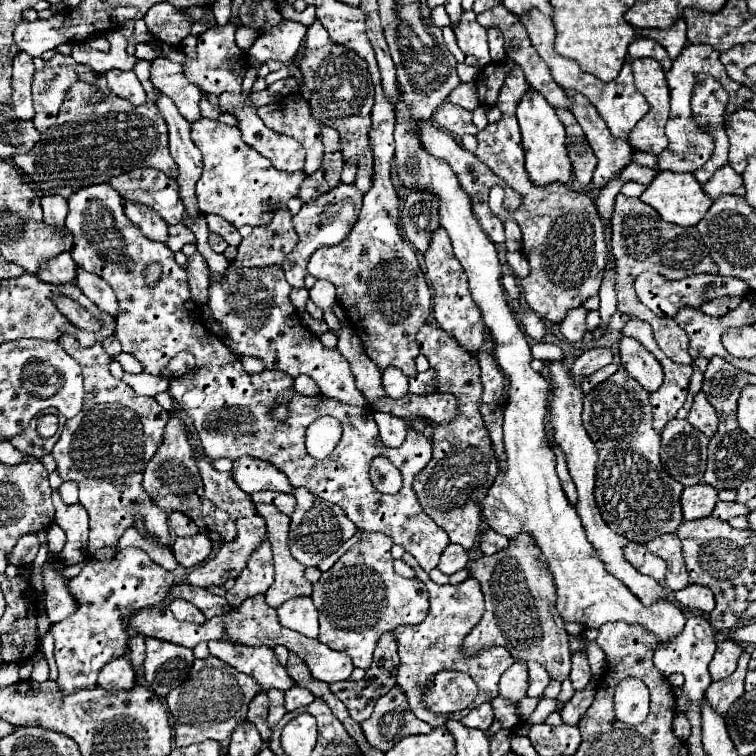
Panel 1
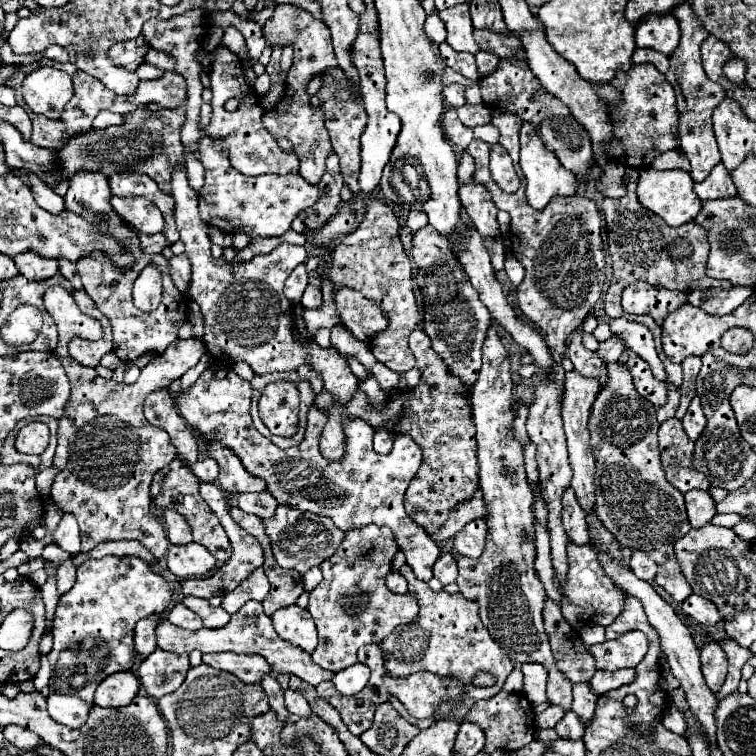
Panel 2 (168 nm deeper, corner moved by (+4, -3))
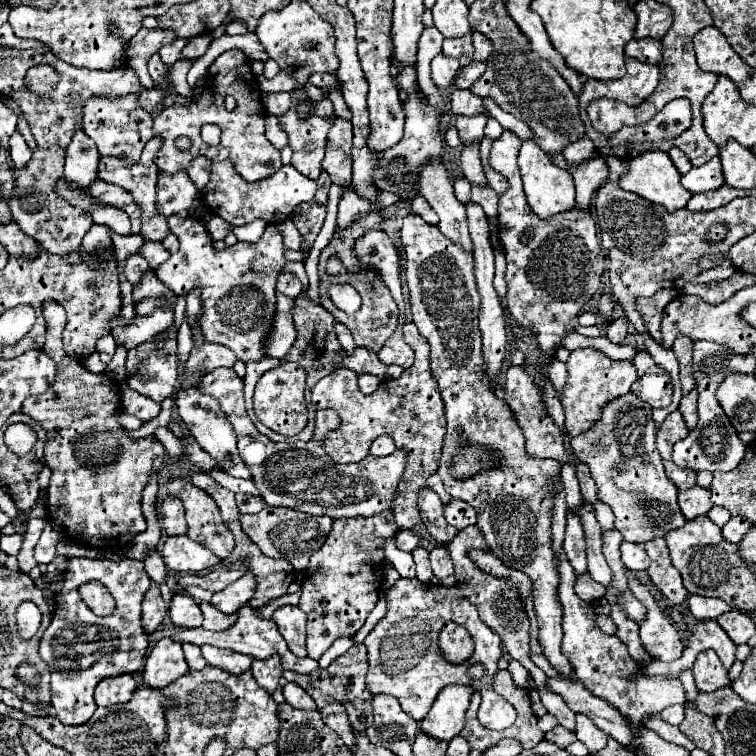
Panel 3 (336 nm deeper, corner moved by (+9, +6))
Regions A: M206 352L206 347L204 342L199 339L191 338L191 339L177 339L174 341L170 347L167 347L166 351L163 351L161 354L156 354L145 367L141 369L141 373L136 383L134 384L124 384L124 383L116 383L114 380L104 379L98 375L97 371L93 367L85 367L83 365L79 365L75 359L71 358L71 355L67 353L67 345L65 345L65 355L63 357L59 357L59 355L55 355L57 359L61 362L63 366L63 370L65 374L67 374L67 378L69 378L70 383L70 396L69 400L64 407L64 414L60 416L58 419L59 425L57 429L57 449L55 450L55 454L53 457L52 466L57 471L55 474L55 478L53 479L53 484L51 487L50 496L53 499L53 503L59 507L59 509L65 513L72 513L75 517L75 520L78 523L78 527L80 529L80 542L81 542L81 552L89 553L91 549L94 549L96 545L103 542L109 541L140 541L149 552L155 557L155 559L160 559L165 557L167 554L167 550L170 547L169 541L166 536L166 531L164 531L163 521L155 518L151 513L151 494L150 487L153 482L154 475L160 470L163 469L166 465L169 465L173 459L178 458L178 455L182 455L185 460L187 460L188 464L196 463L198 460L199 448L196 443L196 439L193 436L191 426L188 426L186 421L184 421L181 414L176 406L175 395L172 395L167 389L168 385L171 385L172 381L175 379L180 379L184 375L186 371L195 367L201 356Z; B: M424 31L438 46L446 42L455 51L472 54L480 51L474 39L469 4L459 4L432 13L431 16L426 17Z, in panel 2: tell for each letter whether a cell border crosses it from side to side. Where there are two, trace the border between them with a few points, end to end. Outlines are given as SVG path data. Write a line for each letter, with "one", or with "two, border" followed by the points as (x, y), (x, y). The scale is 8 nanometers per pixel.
A: two, border (166, 387), (156, 388), (144, 399), (143, 416), (168, 435), (178, 454)
B: two, border (438, 12), (438, 16), (445, 29), (446, 41)

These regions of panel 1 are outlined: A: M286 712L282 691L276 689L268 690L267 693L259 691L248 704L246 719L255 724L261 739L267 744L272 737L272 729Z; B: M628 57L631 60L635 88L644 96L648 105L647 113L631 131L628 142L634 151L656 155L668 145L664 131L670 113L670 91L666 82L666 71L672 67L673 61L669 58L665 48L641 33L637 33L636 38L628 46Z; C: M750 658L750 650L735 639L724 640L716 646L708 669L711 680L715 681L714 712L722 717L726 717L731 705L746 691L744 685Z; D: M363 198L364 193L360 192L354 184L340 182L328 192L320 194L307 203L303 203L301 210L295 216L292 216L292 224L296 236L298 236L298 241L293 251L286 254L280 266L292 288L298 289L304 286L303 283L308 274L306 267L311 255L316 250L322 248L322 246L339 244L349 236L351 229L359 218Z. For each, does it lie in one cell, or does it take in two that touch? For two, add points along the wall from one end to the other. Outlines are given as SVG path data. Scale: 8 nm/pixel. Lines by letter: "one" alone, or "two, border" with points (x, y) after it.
A: two, border (266, 693), (268, 700), (266, 723), (271, 729)
B: two, border (631, 60), (650, 57), (665, 71)
C: two, border (745, 648), (738, 657), (735, 668), (723, 679), (715, 681)
D: one

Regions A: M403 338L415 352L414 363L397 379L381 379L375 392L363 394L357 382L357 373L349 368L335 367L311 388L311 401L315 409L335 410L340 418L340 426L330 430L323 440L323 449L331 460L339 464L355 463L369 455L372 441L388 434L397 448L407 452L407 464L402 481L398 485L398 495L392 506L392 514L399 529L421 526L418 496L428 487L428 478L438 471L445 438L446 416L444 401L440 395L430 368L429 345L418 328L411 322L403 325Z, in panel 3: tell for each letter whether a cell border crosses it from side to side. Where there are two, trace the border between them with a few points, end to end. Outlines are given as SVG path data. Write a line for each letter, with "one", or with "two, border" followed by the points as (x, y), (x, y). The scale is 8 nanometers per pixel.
A: one

